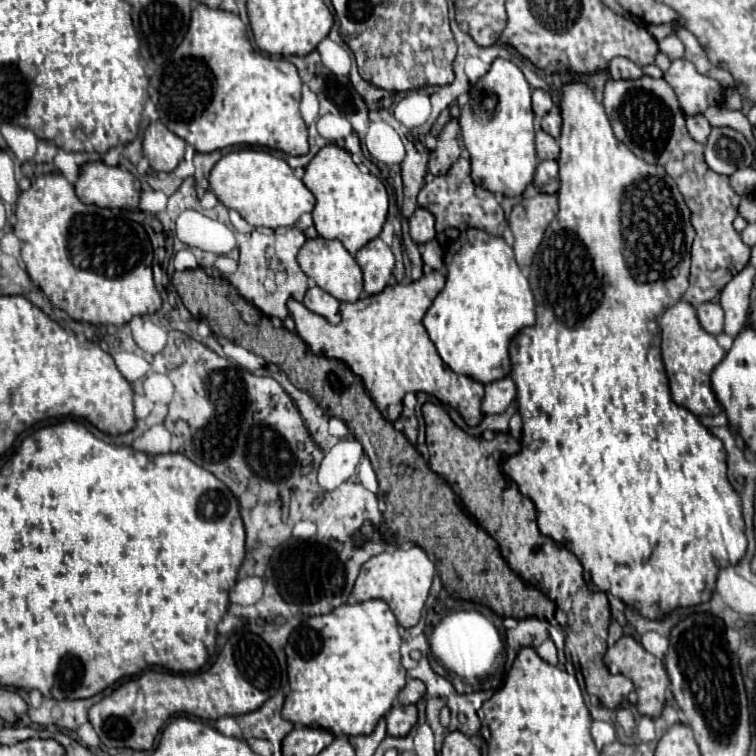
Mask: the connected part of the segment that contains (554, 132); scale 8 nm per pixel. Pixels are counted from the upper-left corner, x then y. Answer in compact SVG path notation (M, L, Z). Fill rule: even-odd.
M549 112L549 114L545 114L545 118L543 118L543 122L541 122L541 128L547 132L547 134L551 134L553 138L557 138L559 136L559 130L561 130L561 116L559 116L559 112Z

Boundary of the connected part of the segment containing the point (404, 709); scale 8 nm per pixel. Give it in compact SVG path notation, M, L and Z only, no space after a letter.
M395 704L389 714L385 716L387 720L387 734L389 736L407 736L413 724L417 722L417 708L413 704L401 706Z

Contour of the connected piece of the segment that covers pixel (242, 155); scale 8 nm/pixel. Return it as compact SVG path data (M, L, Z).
M239 150L223 156L211 170L209 186L221 204L237 210L255 228L293 226L301 214L311 212L315 206L315 196L295 178L289 164L263 150Z

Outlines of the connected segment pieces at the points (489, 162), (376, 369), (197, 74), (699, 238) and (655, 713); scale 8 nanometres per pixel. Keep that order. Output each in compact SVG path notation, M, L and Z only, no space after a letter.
M497 58L485 74L485 80L481 78L473 86L471 96L475 98L461 108L459 124L465 148L471 156L471 176L475 184L505 196L523 194L523 190L533 180L537 166L533 144L531 86L511 60Z
M433 270L411 284L387 286L379 294L359 298L357 302L343 302L343 320L339 326L331 326L323 316L313 314L297 300L289 300L287 308L295 320L297 334L311 348L311 352L345 362L351 372L363 380L375 406L389 422L399 420L405 394L427 392L439 398L443 404L453 406L469 426L477 426L483 420L483 384L451 372L451 368L441 360L421 322L443 286L445 276Z
M197 4L191 12L187 38L183 38L179 48L173 52L171 68L163 76L157 112L159 120L173 134L191 142L197 152L215 152L233 144L259 144L291 156L303 156L309 152L309 144L307 126L299 110L301 86L297 68L291 62L285 58L269 58L253 50L247 40L247 28L237 14Z
M641 76L637 80L609 80L605 84L603 106L615 136L639 158L647 160L649 164L663 166L679 184L679 190L691 208L691 222L697 230L691 250L693 258L689 288L683 298L693 306L713 300L721 288L747 266L751 258L751 248L743 244L741 236L733 228L739 196L731 190L729 178L707 168L703 160L703 144L689 136L685 128L685 114L679 108L675 92L663 78Z
M623 636L619 642L610 646L603 660L612 674L625 674L627 678L633 680L635 692L637 692L637 696L639 696L639 700L637 700L637 710L639 710L643 716L659 718L659 716L661 716L661 710L663 710L663 706L665 706L667 688L669 688L669 676L667 676L667 672L665 672L663 662L661 662L657 656L649 654L649 652L647 652L639 642L635 642L631 636Z

